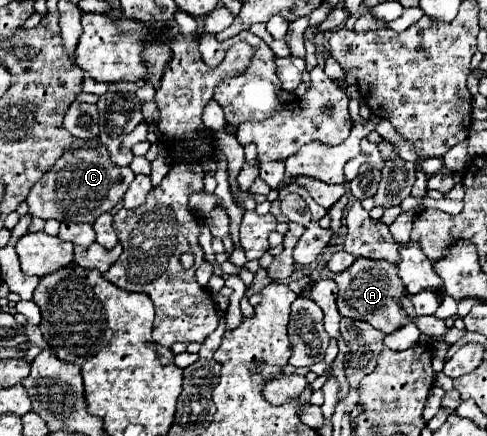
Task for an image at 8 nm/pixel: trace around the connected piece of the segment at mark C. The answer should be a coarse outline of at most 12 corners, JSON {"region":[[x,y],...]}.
{"region":[[104,145],[70,149],[38,179],[32,217],[94,223],[134,173]]}

